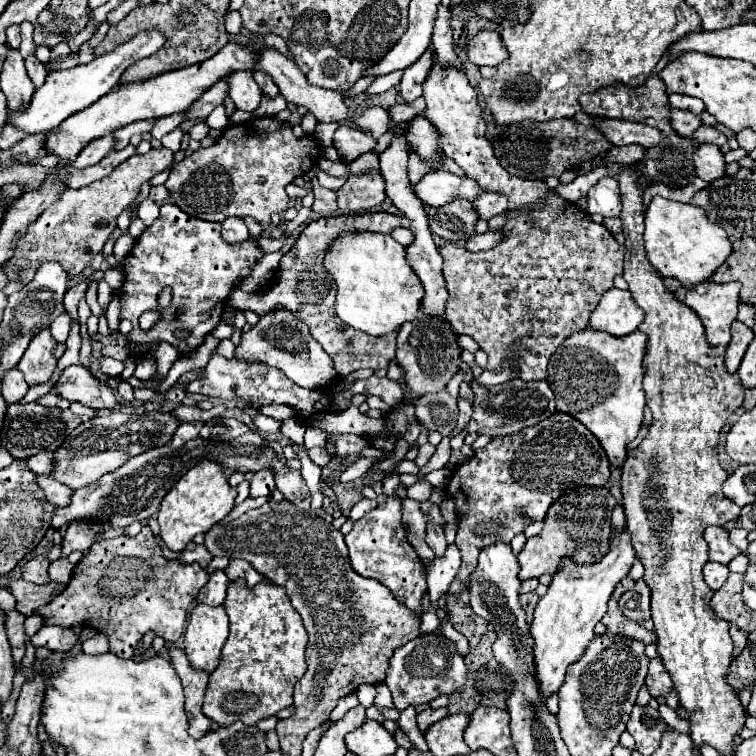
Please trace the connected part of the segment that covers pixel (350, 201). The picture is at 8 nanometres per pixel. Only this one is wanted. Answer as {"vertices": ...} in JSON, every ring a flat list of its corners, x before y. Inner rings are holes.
{"vertices":[[367,172,361,176,349,176,349,180,337,190,337,206,341,212,365,212,379,206,385,200,385,180,379,172]]}

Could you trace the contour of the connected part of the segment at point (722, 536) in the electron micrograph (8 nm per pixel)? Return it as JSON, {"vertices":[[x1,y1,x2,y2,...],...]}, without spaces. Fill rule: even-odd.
{"vertices":[[709,526,703,532,703,538,709,546,709,560,719,564,729,564,735,556,739,556,739,548,729,542,727,532,721,526]]}

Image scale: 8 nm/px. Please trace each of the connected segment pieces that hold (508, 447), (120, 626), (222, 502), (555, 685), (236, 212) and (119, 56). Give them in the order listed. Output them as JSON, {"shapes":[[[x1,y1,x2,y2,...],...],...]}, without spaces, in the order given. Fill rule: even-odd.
{"shapes":[[[555,412,553,416,547,418,547,422,525,428,513,436,495,438,485,448,477,450,469,462,461,464,455,470,455,474,451,476,451,480,447,484,447,494,455,496,455,506,457,506,457,514,459,514,459,530,457,530,455,544,459,546,461,558,463,558,459,574,455,576,449,592,457,594,457,592,467,590,469,576,473,572,473,566,477,566,477,556,479,556,481,548,485,548,487,544,493,544,493,542,511,542,511,538,515,534,523,532,529,522,543,520,549,506,563,492,567,492,569,488,575,488,575,486,605,486,609,480,609,474,611,474,609,460,607,460,605,450,597,442,597,438,581,422,577,422,573,416,563,414,563,412],[521,512,527,512,527,518,523,518],[481,522,497,524,499,532,489,534,489,536,477,534,475,528]],[[149,526,135,536,119,536,113,540,95,542,73,570,73,578,67,588,47,606,39,608,45,616,45,624,71,628,73,624,85,624,109,638,109,652,121,658,133,658,135,648,147,632,155,632,167,644,175,644,189,616,189,608,209,580,209,574,197,563,179,564,167,560,159,550]],[[201,460,161,500,159,528,163,542,173,552,181,552,197,534,205,534,211,526,221,522,233,510,235,496,237,490,229,486,223,466,211,460]],[[623,530,621,534,611,536,611,550,607,552,607,556,603,556,601,562,593,566,579,566,573,560,565,558,561,570,553,576,547,594,535,608,535,618,531,624,533,666,537,684,541,686,543,702,561,688,567,668,577,662,577,658,581,658,585,646,589,646,589,642,595,638,593,628,605,616,607,602,615,586,621,582,621,578,627,576,633,562,635,550,631,546,631,536,627,530]],[[255,118,239,126,229,126,225,134,209,148,201,148,175,164,165,188,173,204,183,212,211,222,223,222,229,216,253,216,267,230,271,214,283,214,289,198,285,186,315,166,319,144,313,136,295,138,289,124,275,118]],[[151,30,151,32,139,32,135,34,129,42,117,46,113,52,95,56,89,64,85,66,73,66,67,70,57,70,51,72,47,76,47,82,35,90,31,104,23,110,23,112,11,112,9,114,9,122,29,134,37,134,37,132,49,132,53,128,57,128,65,118,69,118,71,114,91,106,93,102,97,102,101,96,105,96,107,92,111,92,115,86,119,86,121,82,121,74,137,60,147,58,151,54,155,54,161,46,165,46,167,38,165,34]]]}

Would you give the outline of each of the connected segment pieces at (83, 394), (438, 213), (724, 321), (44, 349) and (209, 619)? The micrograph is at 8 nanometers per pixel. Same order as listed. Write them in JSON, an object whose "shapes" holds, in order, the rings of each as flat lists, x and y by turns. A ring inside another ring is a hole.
{"shapes":[[[69,366,61,372,61,378,57,380,57,392,61,398,69,402,81,402,83,406,101,410,101,408,113,408,119,406,117,398,113,396,111,388,97,378,91,376,91,372,85,366]],[[455,198,453,202,439,208,425,208,429,216,429,230,447,242,467,242,475,234,477,214,469,200]],[[705,282,695,290,679,288,675,296,691,306,705,326,705,336,711,346,727,346,731,340,731,324,737,318,741,282,715,284]],[[41,330,41,334,37,334,33,338,33,342,29,344,29,348,25,350,21,362,17,364,17,368,23,372,25,382,29,386,37,386,37,384,45,384,49,382,53,370,55,370,55,338,51,336,49,330]],[[197,604,191,610,185,630,185,654,193,668,213,672,221,658,221,648,229,636,229,622,223,606]]]}

